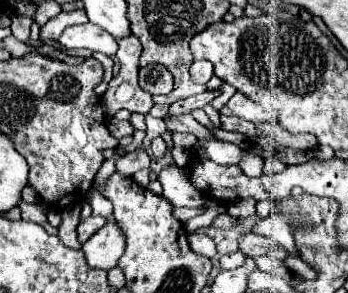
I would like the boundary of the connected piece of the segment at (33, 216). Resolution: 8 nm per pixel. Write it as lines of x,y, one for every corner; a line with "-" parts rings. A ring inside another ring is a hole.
21,202
19,206
21,206
21,216
23,216
23,220
27,220
27,222
35,222
35,224
43,226
45,232
49,232
49,234
57,234
57,230
47,222
47,216
41,202
35,202
35,204

